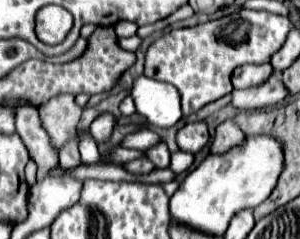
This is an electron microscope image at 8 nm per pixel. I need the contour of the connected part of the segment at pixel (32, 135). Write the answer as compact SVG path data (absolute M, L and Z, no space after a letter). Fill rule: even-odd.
M17 106L17 130L23 142L29 148L31 158L37 162L37 182L45 180L55 166L59 166L59 152L55 150L51 136L43 128L39 120L39 112L35 106ZM39 170L45 172L45 176L39 176Z

